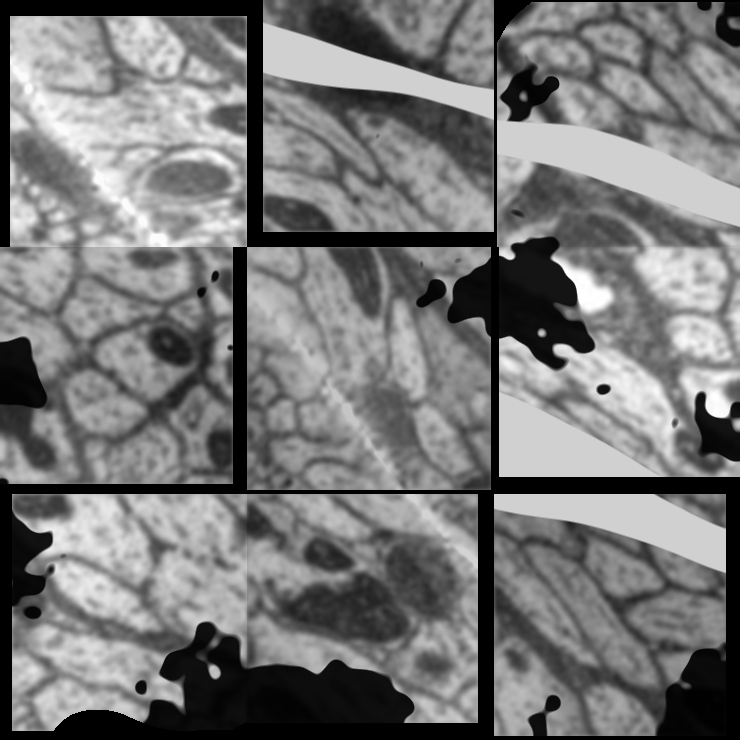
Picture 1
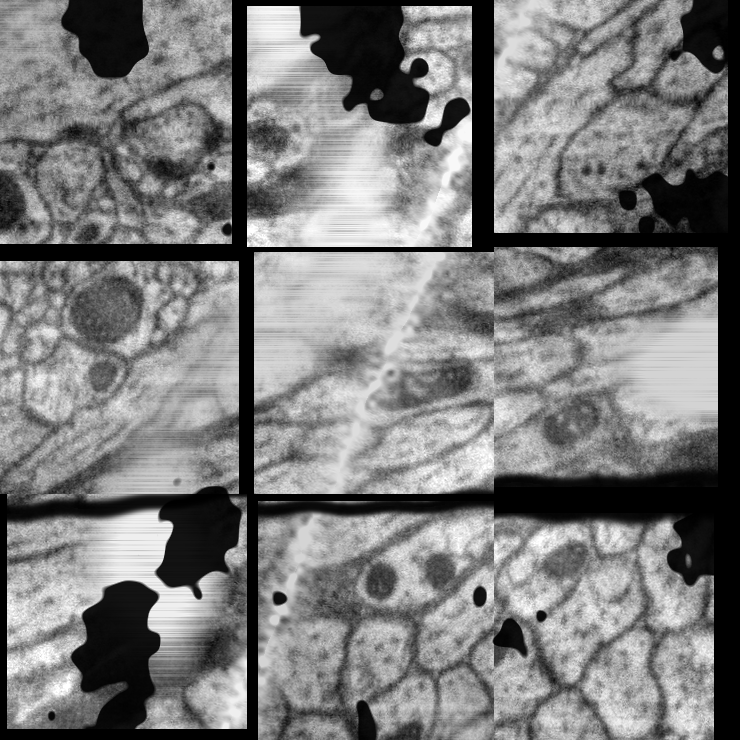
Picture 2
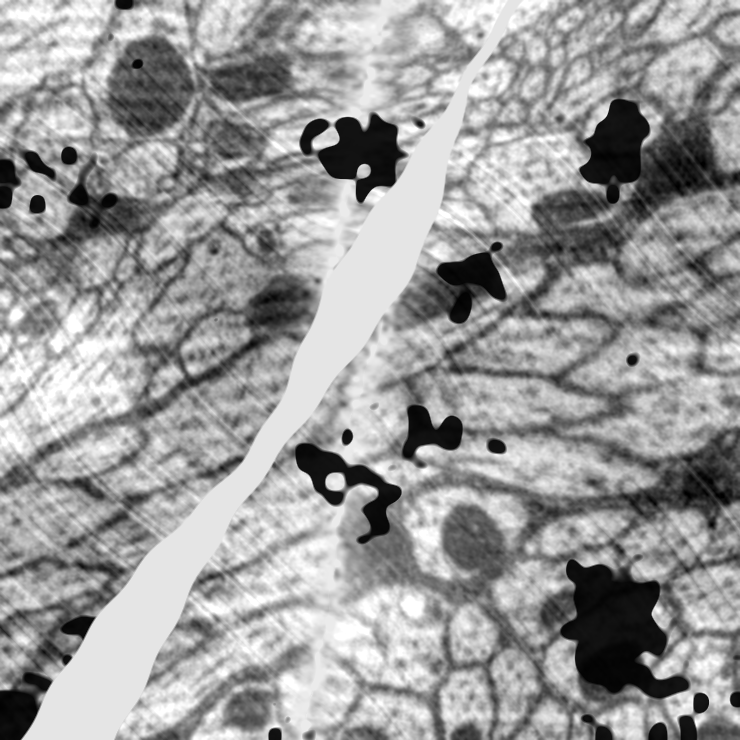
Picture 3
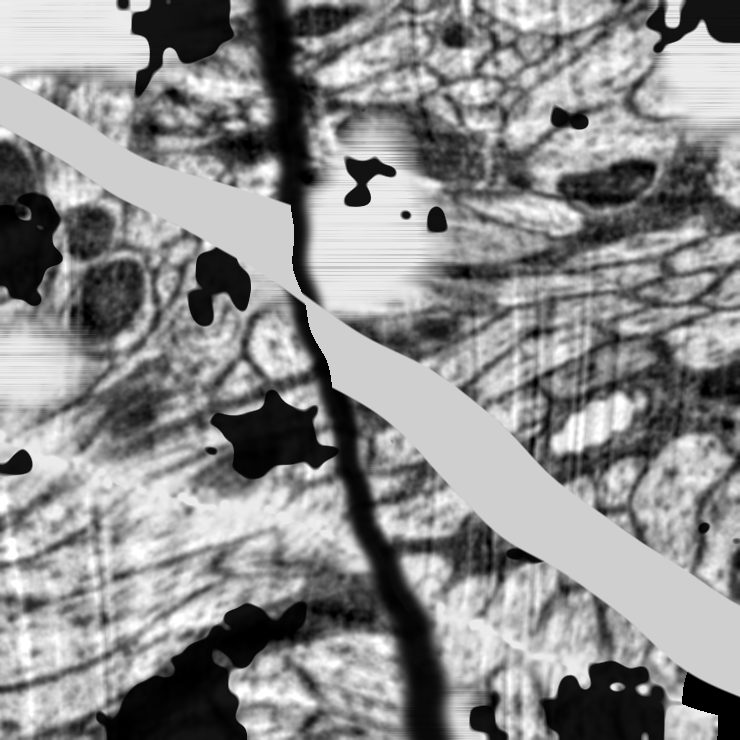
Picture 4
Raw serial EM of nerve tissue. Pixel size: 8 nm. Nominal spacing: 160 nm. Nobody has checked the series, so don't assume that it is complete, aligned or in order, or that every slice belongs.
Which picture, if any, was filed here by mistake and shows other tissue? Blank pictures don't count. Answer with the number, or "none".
none

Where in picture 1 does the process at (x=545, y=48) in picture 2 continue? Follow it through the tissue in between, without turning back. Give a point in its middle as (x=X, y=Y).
(x=281, y=414)

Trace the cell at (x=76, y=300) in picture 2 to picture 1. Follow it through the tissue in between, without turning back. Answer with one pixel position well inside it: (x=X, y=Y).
(x=198, y=172)

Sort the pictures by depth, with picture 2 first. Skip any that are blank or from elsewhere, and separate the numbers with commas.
2, 4, 1, 3

